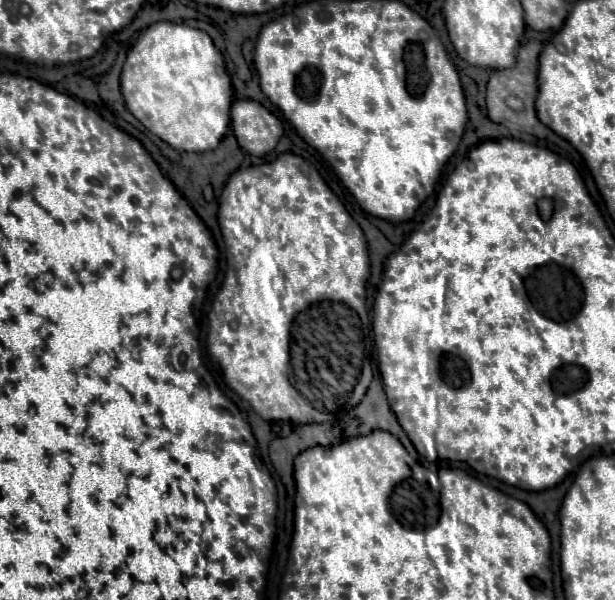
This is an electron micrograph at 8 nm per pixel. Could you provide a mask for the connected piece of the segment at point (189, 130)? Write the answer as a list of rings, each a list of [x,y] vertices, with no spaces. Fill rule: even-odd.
[[[155,22],[145,30],[125,58],[121,94],[129,112],[175,150],[213,150],[229,128],[233,88],[223,56],[203,30],[185,24]]]

